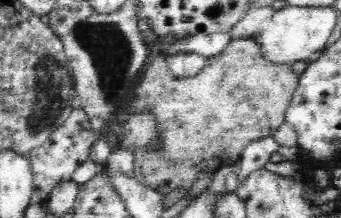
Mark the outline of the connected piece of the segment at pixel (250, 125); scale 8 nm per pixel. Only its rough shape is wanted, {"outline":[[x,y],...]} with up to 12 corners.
{"outline":[[235,38],[201,73],[163,56],[114,122],[153,106],[162,149],[134,153],[163,196],[275,136],[299,75]]}

